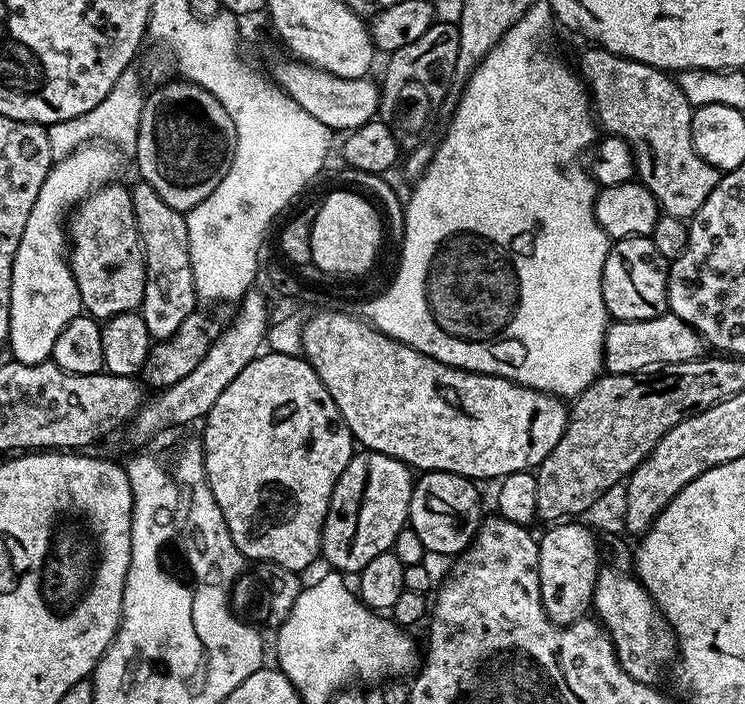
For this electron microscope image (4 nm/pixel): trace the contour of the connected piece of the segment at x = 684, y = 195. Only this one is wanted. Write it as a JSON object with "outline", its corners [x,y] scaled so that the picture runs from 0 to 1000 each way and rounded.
{"outline":[[[789,65],[780,77],[776,102],[792,132],[792,146],[804,180],[809,186],[812,182],[811,188],[816,193],[828,193],[844,205],[858,260],[870,267],[872,276],[878,276],[895,305],[909,307],[915,314],[928,310],[940,297],[942,287],[953,281],[953,270],[964,264],[969,246],[942,226],[937,213],[932,213],[926,190],[932,149],[921,139],[921,134],[915,134],[911,118],[887,98],[874,97],[855,85],[843,85],[804,65]]]}

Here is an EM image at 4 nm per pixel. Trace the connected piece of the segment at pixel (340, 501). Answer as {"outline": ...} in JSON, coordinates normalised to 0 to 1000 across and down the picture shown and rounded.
{"outline":[[[483,639],[474,646],[471,656],[459,668],[459,679],[448,690],[448,702],[443,707],[440,729],[435,737],[435,751],[430,760],[430,783],[432,795],[440,800],[442,808],[458,815],[481,815],[497,798],[497,793],[507,793],[507,787],[522,783],[534,764],[534,759],[548,744],[548,726],[556,686],[554,666],[541,659],[534,651],[523,651],[518,645],[507,645]]]}

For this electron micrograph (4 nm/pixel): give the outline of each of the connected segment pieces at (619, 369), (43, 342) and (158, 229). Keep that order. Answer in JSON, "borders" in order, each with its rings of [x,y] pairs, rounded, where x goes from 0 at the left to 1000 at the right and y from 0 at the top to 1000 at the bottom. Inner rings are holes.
{"borders":[[[[898,442],[893,443],[890,449],[871,455],[828,455],[817,459],[816,472],[811,476],[811,523],[823,534],[879,526],[905,514],[938,511],[941,506],[946,504],[946,500],[948,490],[940,482],[940,476],[925,460],[915,457],[915,452],[910,452],[903,443]]],[[[125,202],[111,205],[99,219],[74,229],[56,259],[56,270],[51,270],[51,281],[46,281],[46,298],[40,298],[40,310],[35,310],[35,327],[30,327],[30,344],[24,344],[24,355],[19,361],[16,399],[13,401],[13,469],[8,493],[16,499],[15,510],[23,517],[56,517],[68,507],[72,486],[78,486],[78,474],[89,469],[89,463],[105,447],[110,433],[102,396],[94,374],[94,337],[89,328],[89,314],[94,298],[115,283],[122,273],[162,254],[162,217],[149,205]]],[[[183,259],[183,263],[176,263],[174,271],[196,378],[196,412],[185,442],[205,484],[221,483],[232,477],[239,463],[244,463],[254,446],[266,438],[255,378],[252,315],[248,303],[234,298],[234,293],[223,293],[223,287],[212,281],[212,270],[207,270],[207,264]]]]}

